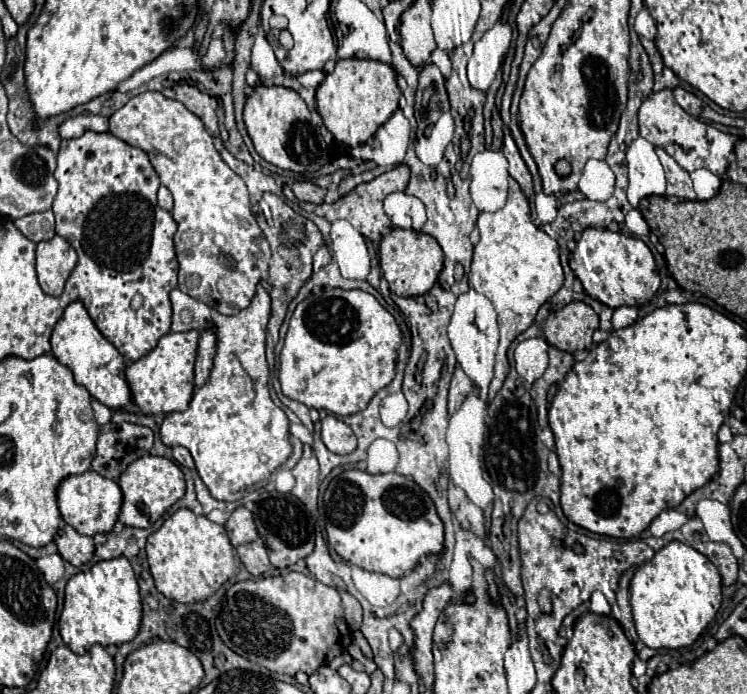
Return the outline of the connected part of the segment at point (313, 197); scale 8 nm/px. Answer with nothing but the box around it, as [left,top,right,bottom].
[293,182,327,204]

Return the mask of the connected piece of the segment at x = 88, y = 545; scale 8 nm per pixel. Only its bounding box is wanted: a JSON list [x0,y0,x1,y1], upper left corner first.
[55,524,95,566]

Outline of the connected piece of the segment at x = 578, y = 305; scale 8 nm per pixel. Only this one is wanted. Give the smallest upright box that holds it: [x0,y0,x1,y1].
[543,302,599,352]

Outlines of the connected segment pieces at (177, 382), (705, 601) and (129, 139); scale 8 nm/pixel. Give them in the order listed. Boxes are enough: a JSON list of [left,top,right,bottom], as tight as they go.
[[125,332,199,414],[629,540,721,646],[109,92,273,316]]

